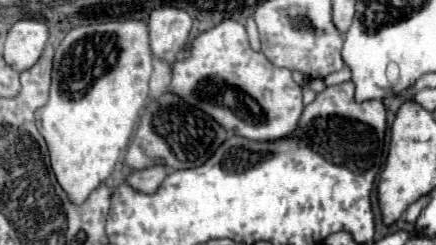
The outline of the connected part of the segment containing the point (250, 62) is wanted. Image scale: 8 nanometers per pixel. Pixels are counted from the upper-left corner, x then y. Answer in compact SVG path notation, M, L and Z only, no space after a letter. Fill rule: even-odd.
M221 20L217 26L199 34L191 46L189 56L171 64L171 84L167 92L177 94L183 102L207 112L215 122L219 122L227 132L239 134L249 140L277 140L291 134L303 110L301 86L295 84L287 68L273 66L263 52L255 52L249 46L249 36L243 24L237 20Z

